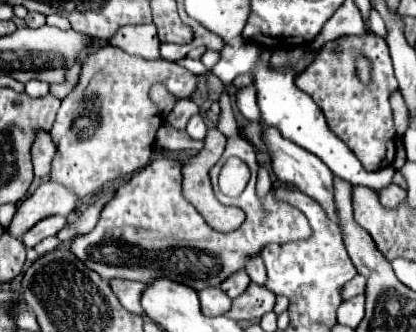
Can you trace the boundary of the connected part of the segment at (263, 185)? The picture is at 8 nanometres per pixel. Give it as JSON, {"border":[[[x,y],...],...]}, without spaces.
{"border":[[[261,168],[259,176],[257,176],[257,196],[265,196],[271,188],[273,188],[273,184],[271,184],[269,172],[265,168]]]}

